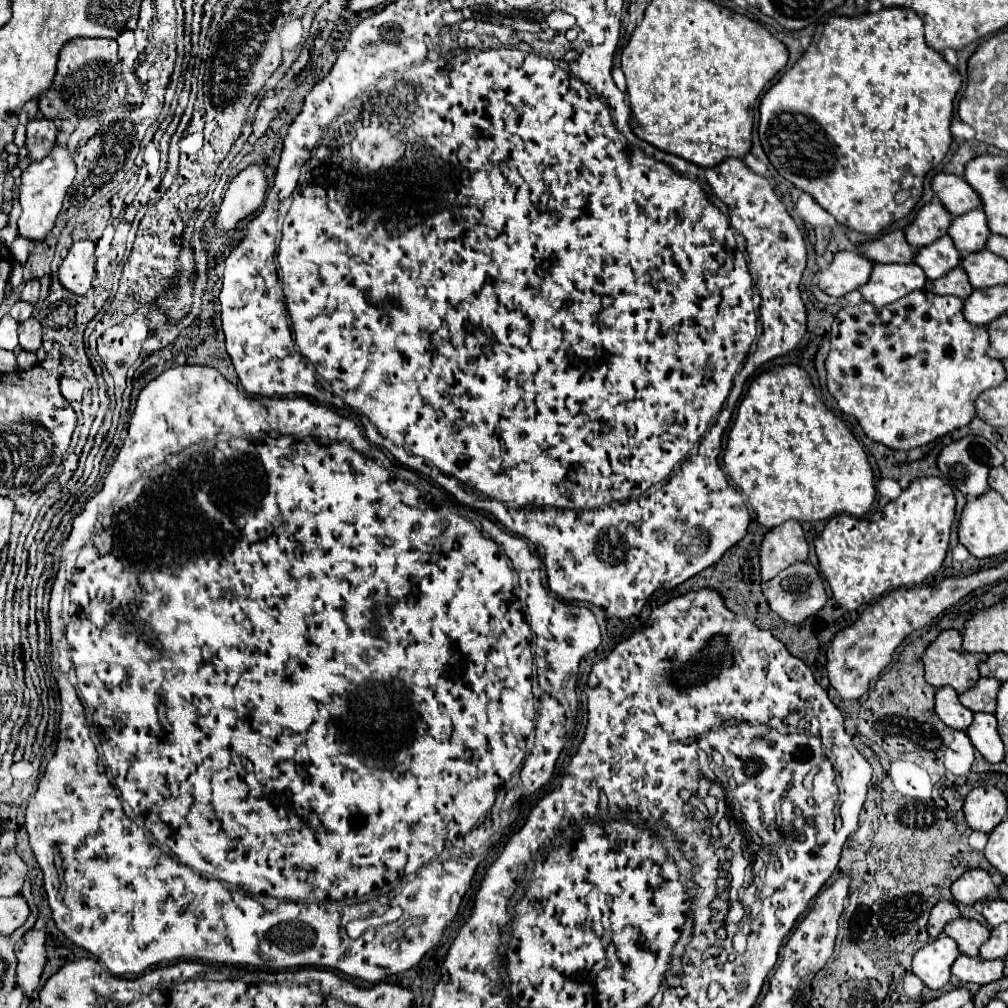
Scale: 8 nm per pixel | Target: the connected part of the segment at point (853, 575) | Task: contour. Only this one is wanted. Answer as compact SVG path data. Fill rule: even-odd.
M920 477L914 479L896 501L890 501L874 515L868 515L864 519L856 519L850 515L832 517L822 535L816 539L816 555L820 561L820 569L826 575L834 599L840 603L840 607L856 611L862 605L874 603L876 597L886 595L892 587L914 587L920 585L928 575L936 573L948 553L954 513L956 497L952 487L946 485L940 477Z

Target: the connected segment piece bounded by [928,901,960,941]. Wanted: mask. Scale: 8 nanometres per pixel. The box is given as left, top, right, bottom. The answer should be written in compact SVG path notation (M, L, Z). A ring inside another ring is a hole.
M940 901L940 903L936 903L936 907L930 913L930 921L928 921L930 941L934 941L942 933L944 925L948 921L958 919L958 917L960 917L960 911L958 911L958 907L956 907L954 901Z

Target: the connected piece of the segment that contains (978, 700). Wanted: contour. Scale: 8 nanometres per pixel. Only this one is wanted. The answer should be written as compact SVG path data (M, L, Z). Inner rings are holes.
M980 679L974 689L966 691L960 695L960 703L968 707L970 711L986 711L994 713L996 711L996 697L1000 691L1000 681L994 679Z

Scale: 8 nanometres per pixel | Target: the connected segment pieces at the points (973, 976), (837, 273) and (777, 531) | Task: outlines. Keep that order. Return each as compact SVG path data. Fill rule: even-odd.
M960 955L954 961L952 975L956 975L962 983L978 983L986 985L1004 977L1004 961L986 961L978 957Z
M840 251L828 269L818 273L818 287L834 297L844 297L850 291L866 285L872 275L874 261L860 253Z
M786 521L770 529L764 535L760 545L760 565L762 565L762 581L770 581L782 569L808 561L808 541L798 521Z

